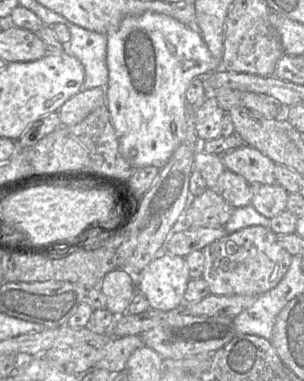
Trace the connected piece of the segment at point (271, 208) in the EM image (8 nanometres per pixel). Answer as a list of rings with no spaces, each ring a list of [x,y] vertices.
[[[252,183],[253,198],[251,205],[263,216],[272,219],[287,210],[288,192],[279,184],[266,185]]]

